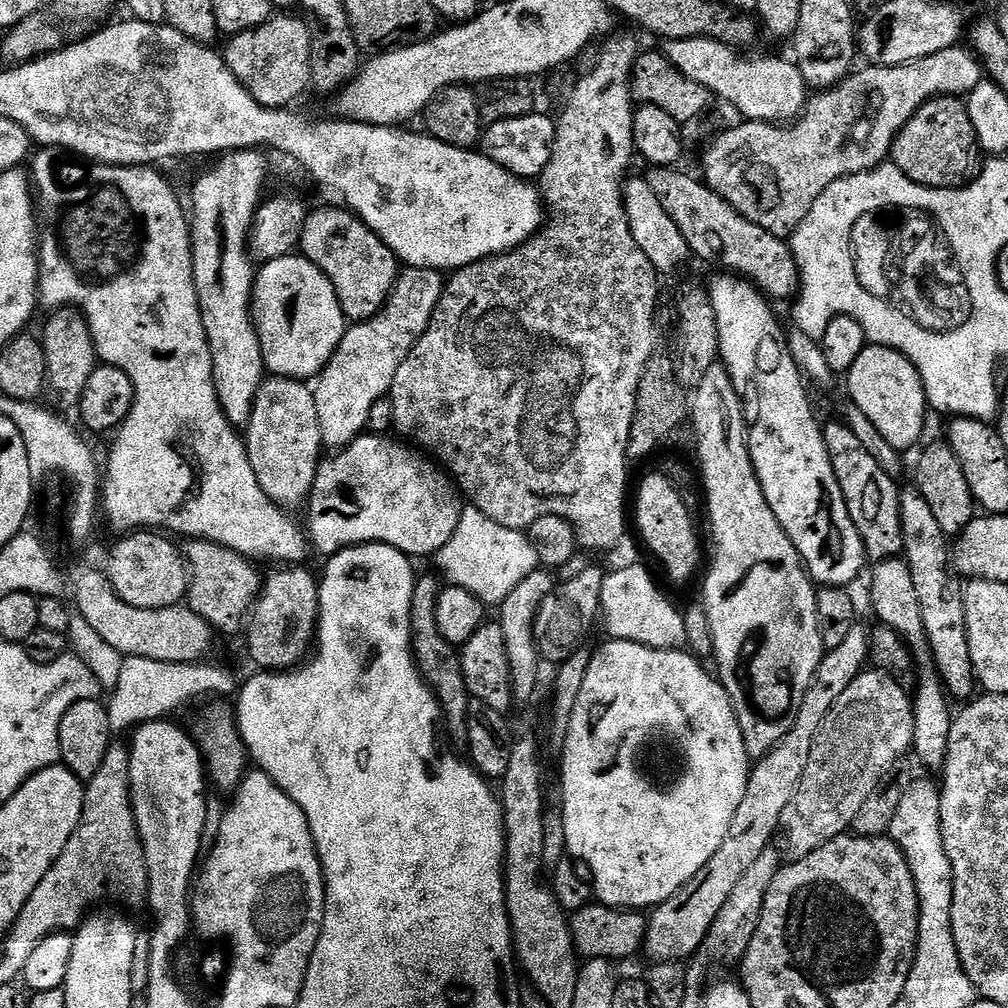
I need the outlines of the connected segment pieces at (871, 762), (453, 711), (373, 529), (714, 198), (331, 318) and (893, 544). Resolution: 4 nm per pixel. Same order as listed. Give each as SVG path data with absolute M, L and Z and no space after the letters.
M865 670L830 706L814 746L810 746L810 762L806 762L796 797L780 819L782 840L784 836L792 860L806 858L826 842L845 835L862 810L862 802L876 792L884 777L907 757L904 755L913 751L913 697L900 684L889 673Z
M421 575L414 586L410 606L412 655L416 658L416 665L419 666L424 681L432 687L444 707L444 720L450 736L452 732L451 739L453 741L456 739L460 746L464 746L468 742L468 709L472 707L474 701L468 691L466 674L462 670L461 649L455 644L446 642L446 638L442 638L442 630L438 628L438 598L442 589L442 580L439 575L436 576Z
M362 434L347 448L329 455L332 456L329 460L328 457L321 459L306 509L308 536L324 558L331 558L344 548L358 544L389 544L409 558L432 558L442 550L442 546L446 546L446 542L450 542L454 530L458 530L465 505L460 504L462 496L451 475L415 447L399 439L388 439L387 435Z
M656 166L646 176L650 190L658 194L658 202L674 218L674 226L682 230L682 238L686 238L688 251L693 257L701 256L712 264L721 264L721 269L747 278L764 293L776 300L791 301L800 287L800 271L787 239L762 230L754 222L750 222L741 212L734 210L730 202L726 202L708 187L703 179L687 176L684 172L676 172L672 166Z
M300 254L283 256L277 260L269 260L259 269L259 271L257 271L256 284L252 288L252 318L256 322L256 329L260 335L260 345L262 346L262 354L264 355L265 369L267 369L273 377L288 377L292 380L303 382L308 382L313 378L319 377L320 373L323 372L324 367L332 361L332 356L336 353L336 347L342 342L342 338L346 331L344 311L340 309L340 303L336 297L334 286L324 277L322 270L318 270L318 266L314 266Z
M845 422L823 425L826 450L844 495L850 518L864 543L867 559L872 562L899 557L904 550L902 518L900 517L900 488L897 481L886 476L886 471L862 446L860 439Z

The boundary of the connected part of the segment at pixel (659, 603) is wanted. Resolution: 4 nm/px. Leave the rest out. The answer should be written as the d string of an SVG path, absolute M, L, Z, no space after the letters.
M632 564L629 568L609 571L602 586L602 624L608 627L608 636L614 640L629 640L647 648L680 650L687 645L686 626L681 609L676 609L660 593L658 585L644 568Z

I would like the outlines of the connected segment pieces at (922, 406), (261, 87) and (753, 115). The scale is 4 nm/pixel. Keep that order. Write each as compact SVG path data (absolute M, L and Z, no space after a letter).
M879 346L864 348L858 362L846 373L846 380L847 395L874 422L890 446L905 450L919 442L924 432L924 411L929 411L930 405L918 370L901 352Z
M276 14L272 19L267 20L265 24L259 24L257 28L251 28L245 32L239 32L236 36L231 37L227 41L228 49L223 49L222 55L225 62L228 64L229 70L234 74L234 78L238 78L238 82L252 97L260 103L261 108L287 108L295 105L295 100L303 94L304 91L309 91L312 82L312 34L313 29L310 27L307 19L299 20L298 17L292 16L296 14Z
M696 36L694 39L667 41L664 55L694 82L706 86L715 97L730 102L750 122L790 122L797 119L807 107L808 87L793 61L766 56L744 56L737 47L722 43L712 37Z

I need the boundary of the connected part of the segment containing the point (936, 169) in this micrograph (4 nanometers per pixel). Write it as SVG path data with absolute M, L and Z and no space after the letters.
M938 96L928 101L896 135L890 160L906 178L927 188L961 188L970 184L982 167L982 149L967 103L959 96Z

